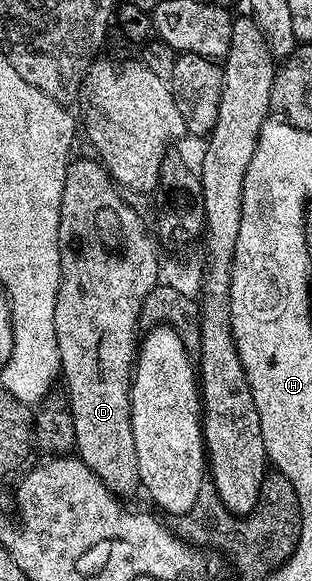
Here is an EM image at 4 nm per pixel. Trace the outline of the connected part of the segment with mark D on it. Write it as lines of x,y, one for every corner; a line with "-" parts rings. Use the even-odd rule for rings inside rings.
92,156
81,157
70,160
65,176
65,186
63,187
63,199
61,200
61,214
59,215
59,247
61,248
61,282
59,291
55,299
55,335
57,336
57,350
61,360
60,376
65,377
65,389
69,392
69,405
67,412
69,418
73,420
73,443
76,456
81,462
92,471
112,493
116,493
118,498
129,499
133,492
138,492
141,480
139,479
139,467
137,466
137,456
135,455
135,435
133,434
133,424
131,423
131,407
129,406
129,391
131,388
131,378
135,372
135,358
139,348
139,332
137,325
141,321
141,308
145,302
145,297
151,295
151,291
159,284
158,277
161,271
162,258
157,258
158,242
154,234
145,230
145,221
121,198
122,190
115,184
108,170
101,161

